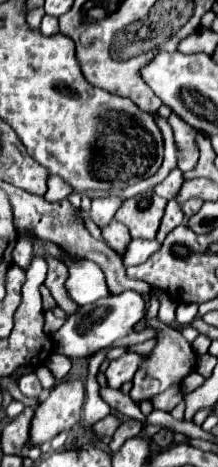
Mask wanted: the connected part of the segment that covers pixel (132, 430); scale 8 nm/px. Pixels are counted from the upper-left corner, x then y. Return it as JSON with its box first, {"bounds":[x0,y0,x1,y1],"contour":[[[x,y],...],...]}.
{"bounds":[109,419,141,451],"contour":[[[129,419],[128,421],[124,421],[116,430],[112,439],[109,443],[109,448],[111,451],[117,451],[123,445],[125,440],[136,436],[141,430],[141,427],[138,427],[138,422]]]}

